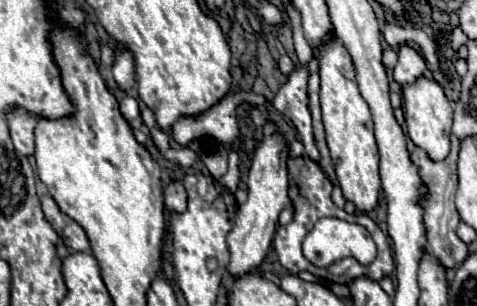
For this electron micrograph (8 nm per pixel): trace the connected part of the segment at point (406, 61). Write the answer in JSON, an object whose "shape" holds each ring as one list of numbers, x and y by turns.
{"shape":[[401,44,397,52,397,64,393,68,393,80,397,80,401,86,411,84,411,80,417,80,423,76,427,64,419,50,415,50,409,44]]}

